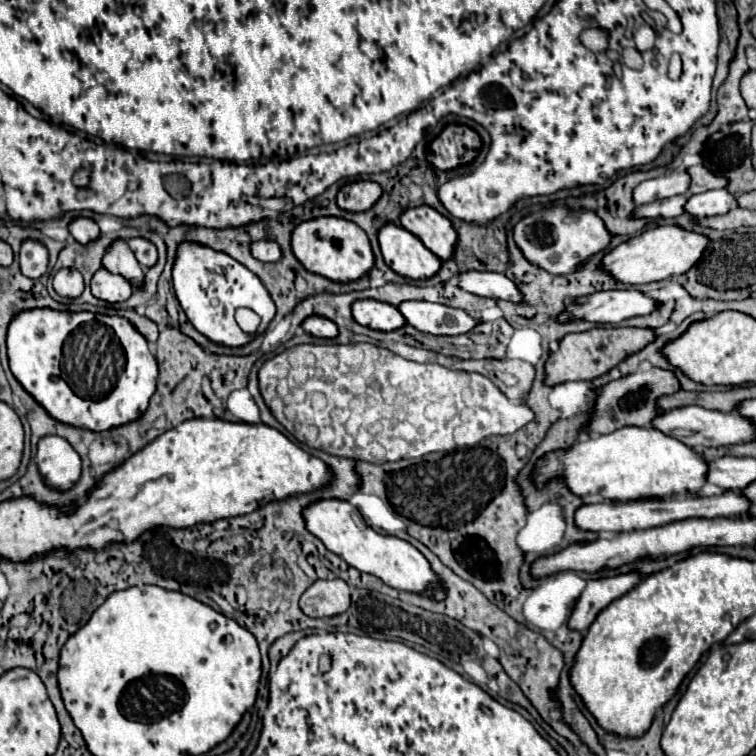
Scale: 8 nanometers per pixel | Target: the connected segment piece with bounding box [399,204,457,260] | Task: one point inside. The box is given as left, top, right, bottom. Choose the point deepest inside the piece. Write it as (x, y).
(433, 229)

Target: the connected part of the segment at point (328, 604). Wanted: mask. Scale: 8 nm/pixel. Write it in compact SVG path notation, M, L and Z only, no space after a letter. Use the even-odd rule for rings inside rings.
M335 578L335 580L317 580L313 582L301 596L301 610L311 618L327 618L345 612L351 604L351 590L349 586Z

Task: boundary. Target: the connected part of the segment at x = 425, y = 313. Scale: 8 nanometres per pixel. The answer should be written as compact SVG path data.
M425 300L401 302L397 310L403 314L407 324L419 332L429 332L435 336L457 336L461 332L469 332L469 328L473 328L473 320L481 320L463 310Z

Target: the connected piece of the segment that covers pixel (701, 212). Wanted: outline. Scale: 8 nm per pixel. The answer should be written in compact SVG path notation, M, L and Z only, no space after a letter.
M709 190L703 194L693 194L687 198L683 210L691 216L717 216L717 214L725 214L731 210L735 202L735 196L731 196L727 190Z

